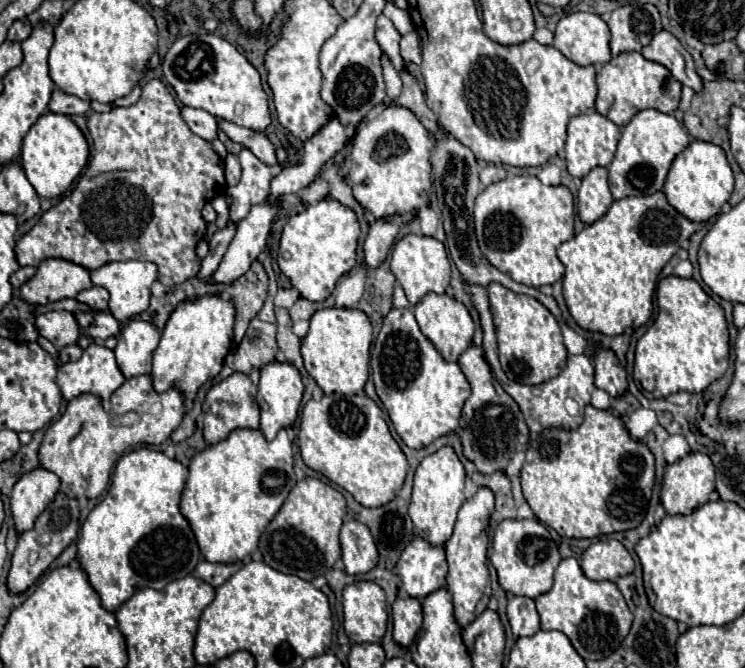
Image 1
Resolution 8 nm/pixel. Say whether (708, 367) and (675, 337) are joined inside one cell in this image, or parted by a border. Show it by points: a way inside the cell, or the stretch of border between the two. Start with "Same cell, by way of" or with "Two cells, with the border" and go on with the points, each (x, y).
Same cell, by way of (704, 360)

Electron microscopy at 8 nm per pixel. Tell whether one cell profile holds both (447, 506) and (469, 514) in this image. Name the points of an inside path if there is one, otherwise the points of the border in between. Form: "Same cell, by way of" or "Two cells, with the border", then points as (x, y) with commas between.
Two cells, with the border (443, 547), (452, 536), (458, 511), (467, 496)

